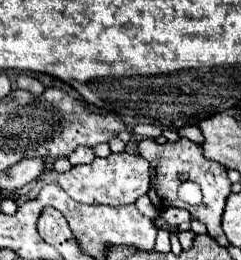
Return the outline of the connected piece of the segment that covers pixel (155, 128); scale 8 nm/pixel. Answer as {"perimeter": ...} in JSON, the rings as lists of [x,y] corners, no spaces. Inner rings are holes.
{"perimeter":[[[153,123],[141,124],[135,126],[135,132],[141,134],[143,138],[156,139],[161,136],[161,127]]]}

